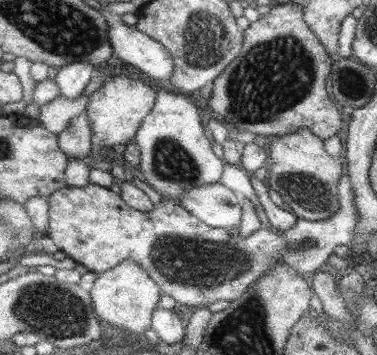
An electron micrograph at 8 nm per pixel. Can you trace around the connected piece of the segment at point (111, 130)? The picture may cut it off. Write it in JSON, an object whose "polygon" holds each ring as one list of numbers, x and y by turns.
{"polygon":[[118,74,115,78,107,80,99,90,89,96,87,116,92,122,95,140,109,147,127,145,134,138,143,117,151,112,155,93,155,89,145,86,139,79,131,80,127,75]]}

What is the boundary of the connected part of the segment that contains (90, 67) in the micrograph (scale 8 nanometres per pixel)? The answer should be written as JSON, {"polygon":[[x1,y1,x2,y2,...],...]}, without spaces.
{"polygon":[[75,62,58,69,55,82,61,86,61,95,70,99,80,97,93,81,95,70,97,68,91,62]]}

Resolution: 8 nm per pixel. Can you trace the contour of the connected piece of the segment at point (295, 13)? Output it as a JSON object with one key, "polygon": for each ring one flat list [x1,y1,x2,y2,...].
{"polygon":[[278,4,244,30,242,53,211,82,207,106,237,132,252,132,263,139,306,128,324,141,341,126,339,110,325,94,329,66,329,56,303,19,302,4]]}

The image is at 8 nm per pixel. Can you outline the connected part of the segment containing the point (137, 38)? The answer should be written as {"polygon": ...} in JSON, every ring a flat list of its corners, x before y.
{"polygon":[[122,21,111,22,110,40,120,62,131,65,159,84,167,86,173,61,159,43]]}

